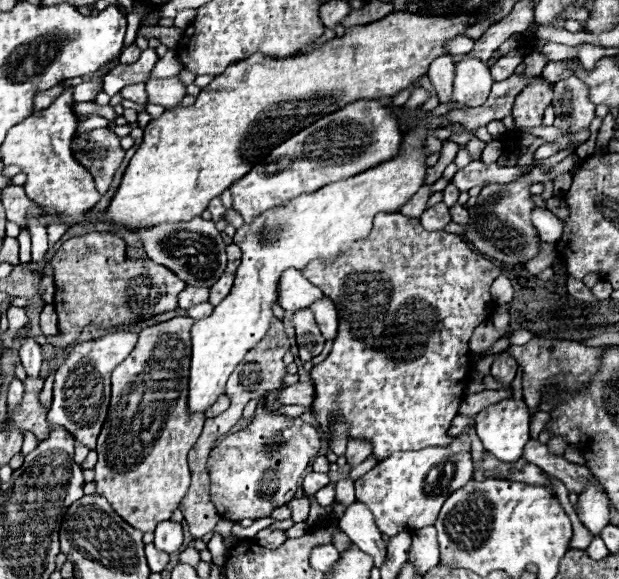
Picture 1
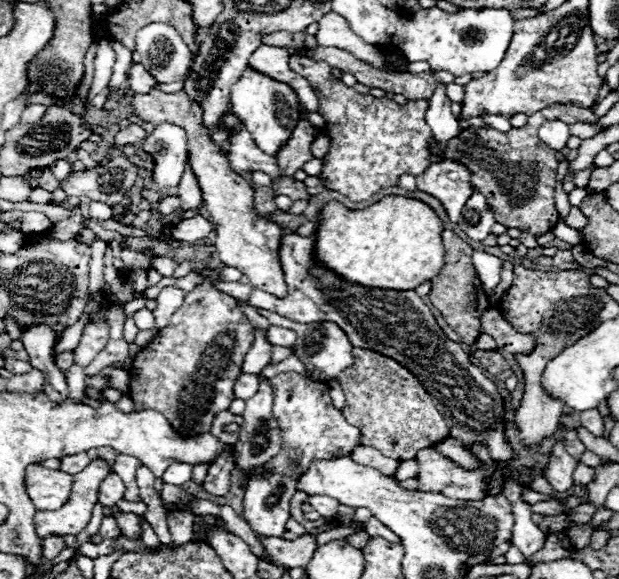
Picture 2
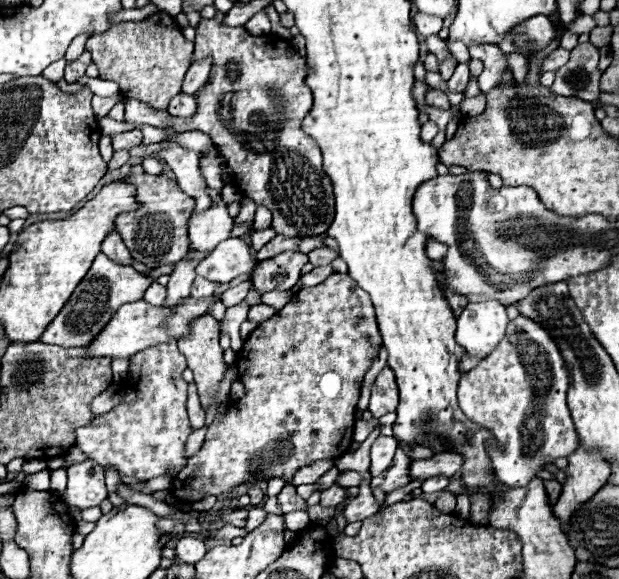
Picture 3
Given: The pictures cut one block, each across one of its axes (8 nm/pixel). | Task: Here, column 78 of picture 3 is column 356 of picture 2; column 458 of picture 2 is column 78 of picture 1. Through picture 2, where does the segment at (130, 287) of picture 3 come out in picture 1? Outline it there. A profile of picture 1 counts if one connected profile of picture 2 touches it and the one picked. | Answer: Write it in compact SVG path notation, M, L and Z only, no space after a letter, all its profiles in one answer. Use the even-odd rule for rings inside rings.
M116 332L100 340L76 344L66 362L58 368L54 376L54 402L48 412L48 422L60 424L74 434L74 438L88 446L96 448L96 438L102 430L102 424L108 414L110 404L110 374L112 370L134 350L138 334L134 332Z

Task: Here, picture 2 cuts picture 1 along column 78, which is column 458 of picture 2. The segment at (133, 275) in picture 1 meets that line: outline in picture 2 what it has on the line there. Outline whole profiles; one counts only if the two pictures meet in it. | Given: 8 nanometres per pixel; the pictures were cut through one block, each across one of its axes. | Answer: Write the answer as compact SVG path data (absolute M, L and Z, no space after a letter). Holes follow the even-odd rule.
M452 230L442 232L442 242L444 242L444 268L438 272L438 276L432 278L432 290L430 290L430 302L440 310L444 316L446 324L452 326L460 338L468 342L476 342L478 336L482 334L480 318L486 308L490 308L488 296L482 288L482 282L478 278L478 272L472 264L472 254L474 248L468 246L464 240L460 240Z

